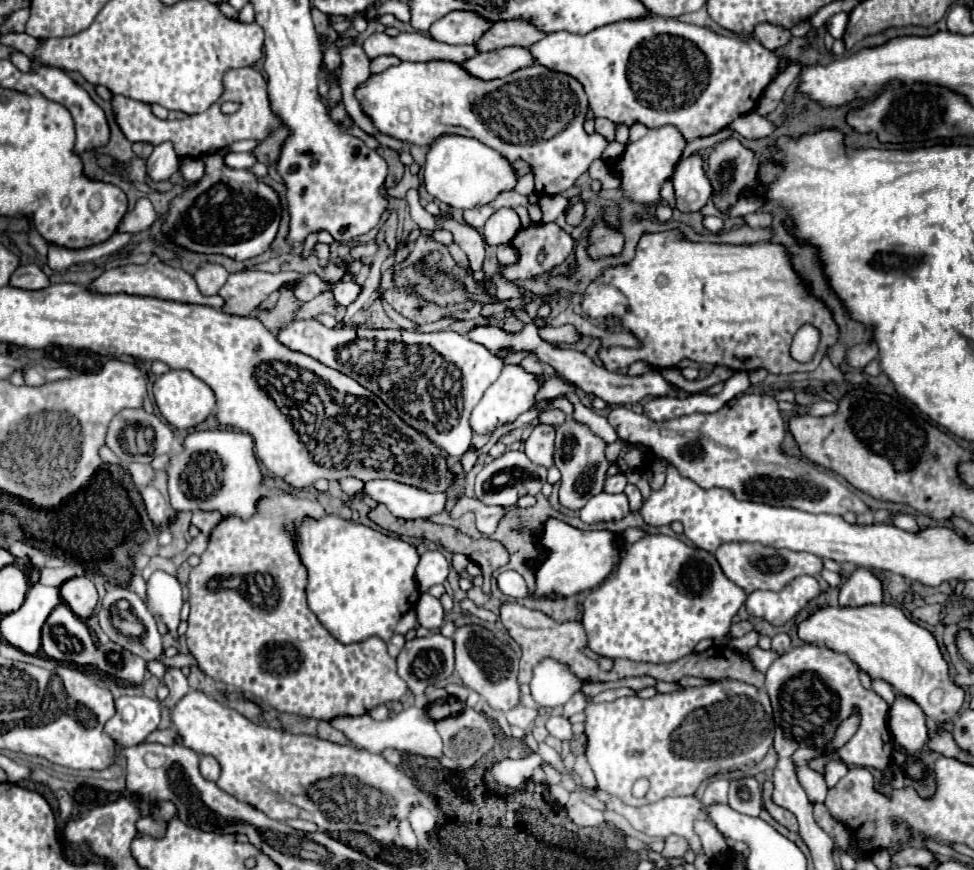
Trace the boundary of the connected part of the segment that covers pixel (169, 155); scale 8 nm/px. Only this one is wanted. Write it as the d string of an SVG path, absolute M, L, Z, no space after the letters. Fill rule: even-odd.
M162 142L148 156L148 176L152 180L168 180L172 172L178 168L178 156L174 152L174 144Z

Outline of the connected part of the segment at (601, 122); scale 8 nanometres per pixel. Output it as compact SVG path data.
M596 118L596 132L606 138L606 142L616 140L616 124L606 120L606 118Z

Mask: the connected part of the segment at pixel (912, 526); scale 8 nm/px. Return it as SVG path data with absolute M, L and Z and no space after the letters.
M894 514L892 524L898 526L898 528L904 528L904 530L910 530L910 532L918 530L918 524L916 524L916 520L910 514Z

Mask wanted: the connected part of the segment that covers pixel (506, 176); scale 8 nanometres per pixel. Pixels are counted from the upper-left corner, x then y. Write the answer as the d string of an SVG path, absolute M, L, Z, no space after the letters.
M442 136L430 146L430 152L426 156L424 186L434 198L452 208L466 210L490 204L490 200L494 200L498 194L514 190L516 184L518 174L510 160L474 138Z

